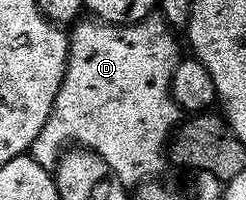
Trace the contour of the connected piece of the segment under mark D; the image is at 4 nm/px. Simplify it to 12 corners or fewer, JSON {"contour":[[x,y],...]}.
{"contour":[[78,21],[31,156],[78,138],[115,174],[179,122],[169,23]]}

